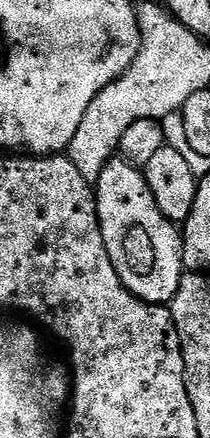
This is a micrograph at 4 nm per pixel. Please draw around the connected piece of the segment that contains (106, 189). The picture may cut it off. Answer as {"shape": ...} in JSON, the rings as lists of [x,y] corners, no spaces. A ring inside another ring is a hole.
{"shape":[[[114,157],[109,160],[101,176],[95,180],[95,194],[103,241],[115,265],[115,273],[119,273],[125,288],[145,303],[172,304],[183,274],[181,261],[183,235],[170,219],[159,213],[159,205],[155,205],[155,197],[147,185],[144,170],[129,164],[122,157]]]}

